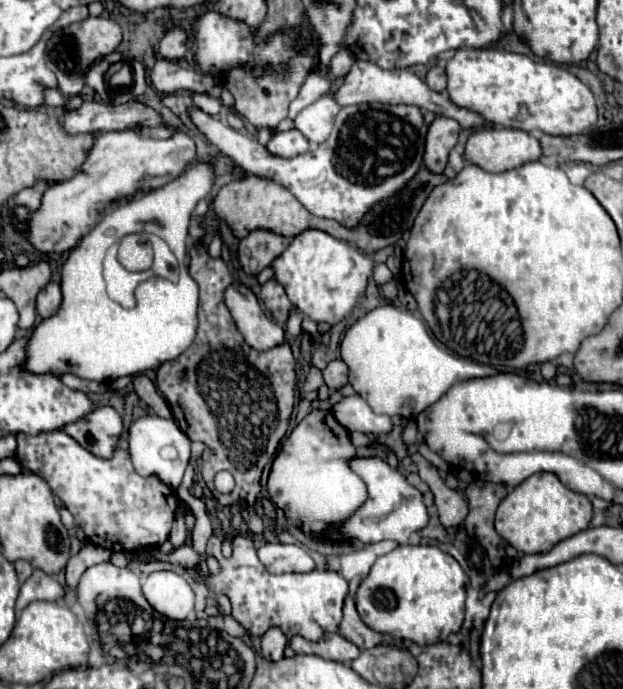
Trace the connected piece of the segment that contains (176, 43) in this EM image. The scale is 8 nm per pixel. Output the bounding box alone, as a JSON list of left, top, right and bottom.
[158,28,186,58]

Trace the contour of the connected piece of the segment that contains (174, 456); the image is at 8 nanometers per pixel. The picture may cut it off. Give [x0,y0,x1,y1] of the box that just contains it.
[128,414,190,490]

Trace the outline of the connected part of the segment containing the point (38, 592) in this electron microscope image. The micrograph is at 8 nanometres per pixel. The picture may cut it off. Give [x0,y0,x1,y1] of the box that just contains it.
[16,570,64,614]

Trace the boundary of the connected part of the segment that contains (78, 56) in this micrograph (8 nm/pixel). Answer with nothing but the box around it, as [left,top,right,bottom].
[46,16,122,96]

